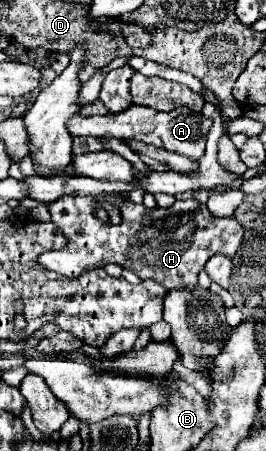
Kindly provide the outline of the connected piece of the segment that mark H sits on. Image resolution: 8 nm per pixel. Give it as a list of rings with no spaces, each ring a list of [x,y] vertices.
[[[62,196],[60,200],[56,200],[48,206],[52,222],[64,232],[64,236],[68,238],[68,246],[62,250],[56,250],[56,252],[44,252],[38,260],[44,268],[50,268],[50,270],[70,278],[70,276],[82,274],[86,268],[96,268],[96,266],[106,266],[110,262],[116,262],[122,268],[130,268],[140,278],[152,278],[152,280],[160,282],[166,290],[184,288],[184,286],[194,288],[198,282],[198,272],[202,270],[202,266],[214,254],[224,254],[224,256],[232,258],[234,252],[238,250],[240,242],[242,242],[242,236],[244,236],[244,228],[234,218],[218,218],[198,200],[180,202],[180,204],[184,204],[184,210],[178,206],[150,210],[144,204],[126,202],[126,206],[120,210],[122,222],[116,226],[102,222],[95,216],[95,211],[101,208],[98,203],[103,203],[104,200],[122,204],[122,200],[116,196]]]

